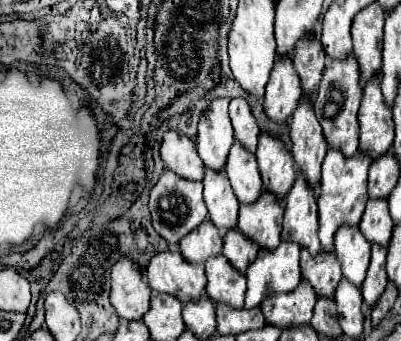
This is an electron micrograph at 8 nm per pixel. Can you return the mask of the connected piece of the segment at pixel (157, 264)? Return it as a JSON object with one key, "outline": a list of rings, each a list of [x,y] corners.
{"outline":[[[166,250],[156,254],[146,268],[146,276],[154,292],[172,294],[182,304],[198,300],[206,288],[204,264],[186,262],[180,250]]]}

